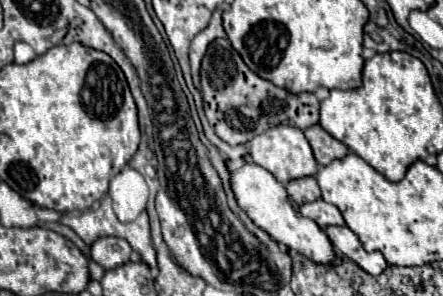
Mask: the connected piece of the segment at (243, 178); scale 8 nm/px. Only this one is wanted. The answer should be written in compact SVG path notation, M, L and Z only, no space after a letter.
M244 163L240 169L230 171L230 183L232 183L232 191L234 197L240 205L240 209L260 227L264 229L274 241L284 243L286 247L292 247L296 251L300 251L302 255L310 257L316 263L338 263L338 257L332 249L332 243L328 239L328 235L308 217L302 217L298 213L298 209L292 207L292 201L284 189L284 185L280 181L276 181L276 177L266 171L260 165L252 165L252 163Z

